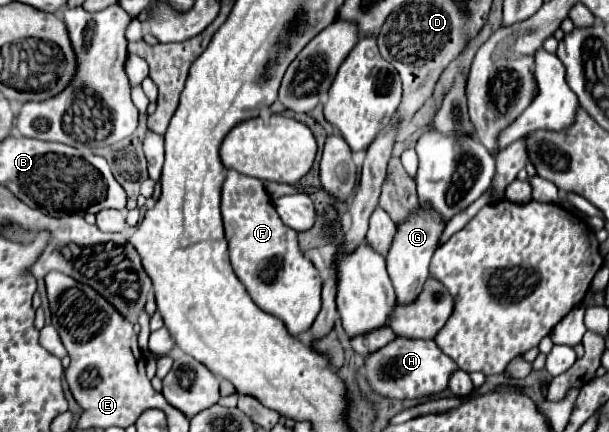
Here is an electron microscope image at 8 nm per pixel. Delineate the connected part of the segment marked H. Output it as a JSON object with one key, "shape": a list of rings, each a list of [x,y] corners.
{"shape":[[[396,337],[382,349],[368,353],[364,357],[362,373],[372,387],[374,393],[390,399],[416,399],[430,393],[440,393],[450,373],[454,373],[458,367],[454,367],[454,361],[446,357],[438,345],[430,339],[408,339],[408,337]]]}

